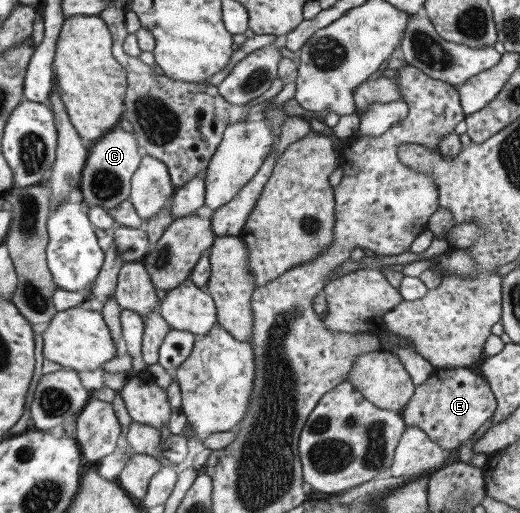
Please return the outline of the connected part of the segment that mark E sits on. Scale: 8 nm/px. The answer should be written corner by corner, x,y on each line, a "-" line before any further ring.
434,368
414,393
400,416
405,426
418,426
444,449
458,449
475,430
486,427
496,410
496,398
488,382
466,368

